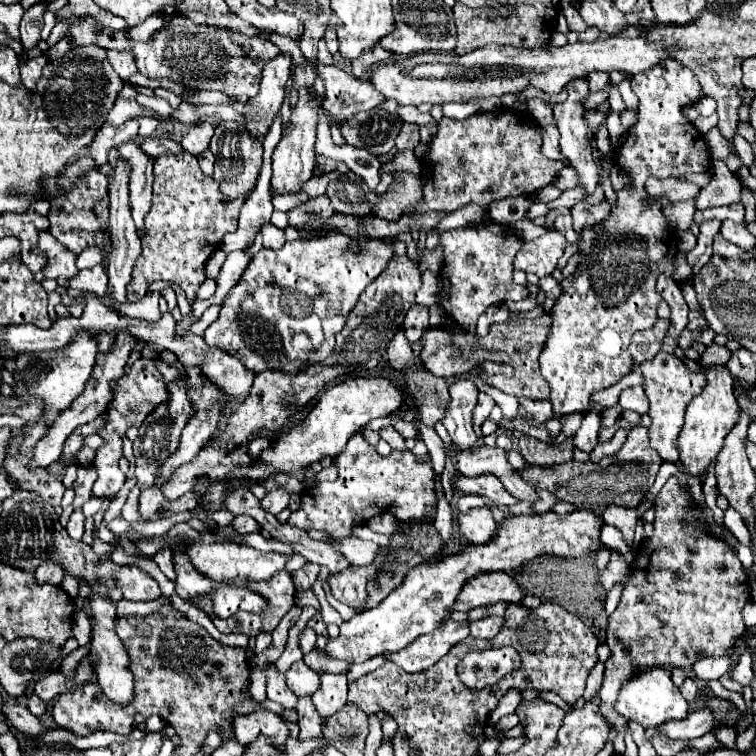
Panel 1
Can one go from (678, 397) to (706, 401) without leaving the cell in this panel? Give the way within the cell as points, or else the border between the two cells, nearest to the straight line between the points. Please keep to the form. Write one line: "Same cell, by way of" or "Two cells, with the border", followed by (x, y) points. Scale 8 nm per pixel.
Two cells, with the border (679, 460), (677, 448), (678, 435), (684, 426), (687, 406), (707, 385), (707, 375), (705, 373)

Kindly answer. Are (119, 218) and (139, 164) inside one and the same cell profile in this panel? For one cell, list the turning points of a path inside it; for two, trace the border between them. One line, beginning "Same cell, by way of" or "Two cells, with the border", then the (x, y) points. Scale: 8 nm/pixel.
Two cells, with the border (118, 148), (118, 153), (120, 153), (123, 162), (129, 166), (127, 182), (129, 206), (136, 226), (136, 233), (141, 238)

